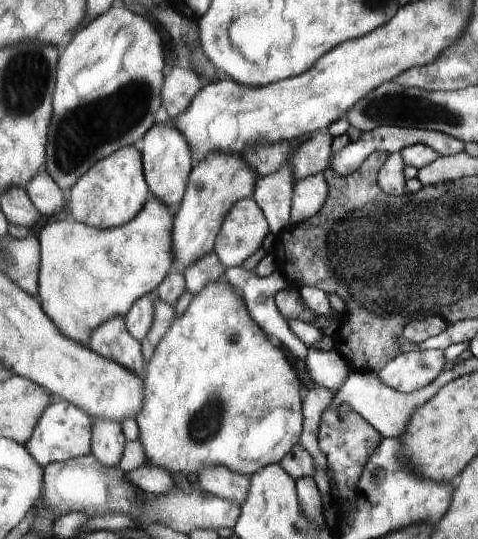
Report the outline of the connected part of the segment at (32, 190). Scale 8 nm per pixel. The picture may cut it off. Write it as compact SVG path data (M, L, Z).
M38 172L25 187L34 207L46 217L52 217L67 207L67 193L46 172Z

